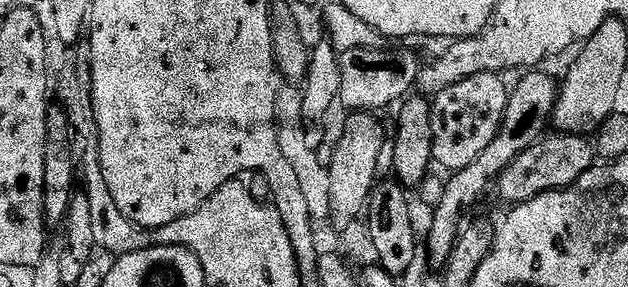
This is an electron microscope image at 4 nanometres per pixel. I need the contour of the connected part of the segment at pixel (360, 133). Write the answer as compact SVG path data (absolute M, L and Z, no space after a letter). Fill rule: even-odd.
M353 111L348 114L341 138L334 144L334 158L328 167L331 179L331 213L335 226L349 225L357 216L366 212L373 186L377 184L379 151L387 138L387 132L374 114L369 111Z

